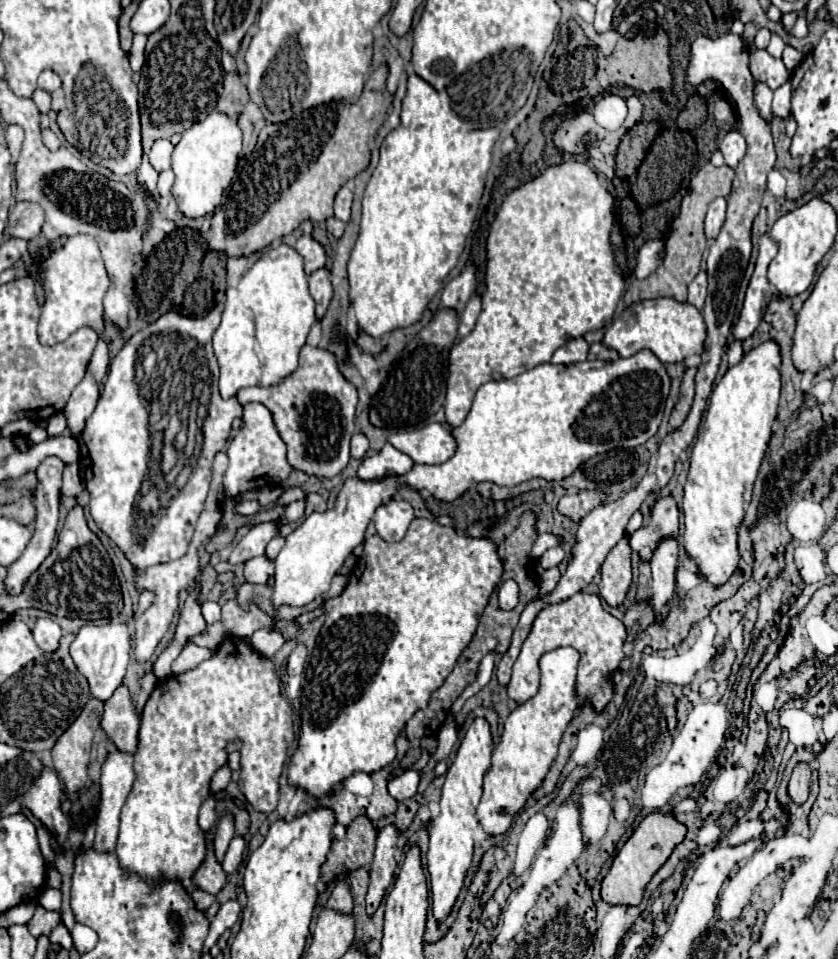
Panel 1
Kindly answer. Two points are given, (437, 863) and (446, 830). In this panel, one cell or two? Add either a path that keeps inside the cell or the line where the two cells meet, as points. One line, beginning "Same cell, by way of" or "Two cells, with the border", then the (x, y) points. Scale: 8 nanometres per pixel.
Same cell, by way of (445, 864)

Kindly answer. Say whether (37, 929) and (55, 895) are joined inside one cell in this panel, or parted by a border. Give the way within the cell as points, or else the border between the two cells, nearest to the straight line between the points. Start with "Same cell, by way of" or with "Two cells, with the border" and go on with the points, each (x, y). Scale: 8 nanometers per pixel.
Two cells, with the border (37, 902), (39, 902), (44, 908), (46, 908), (46, 910), (61, 913)

